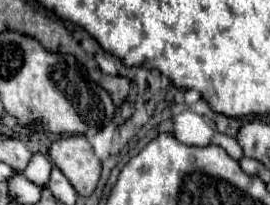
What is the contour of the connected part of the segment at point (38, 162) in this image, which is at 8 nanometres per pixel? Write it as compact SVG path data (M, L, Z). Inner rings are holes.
M41 153L33 155L33 159L29 161L27 169L23 171L23 175L25 175L29 181L33 181L35 185L39 185L39 187L43 187L43 185L47 183L49 173L51 173L51 161L49 161L45 155L41 155Z

